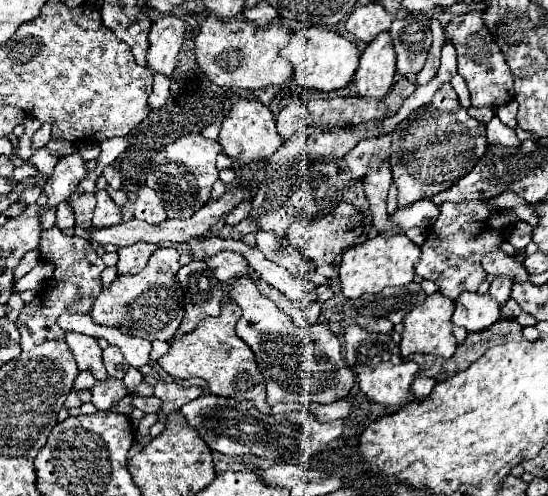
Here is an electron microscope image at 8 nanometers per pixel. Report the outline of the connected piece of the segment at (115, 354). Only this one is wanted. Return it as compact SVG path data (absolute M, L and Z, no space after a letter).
M110 345L108 349L104 349L104 367L106 367L106 371L108 371L110 377L122 379L130 365L126 363L124 355L120 353L120 349L114 347L114 345Z

